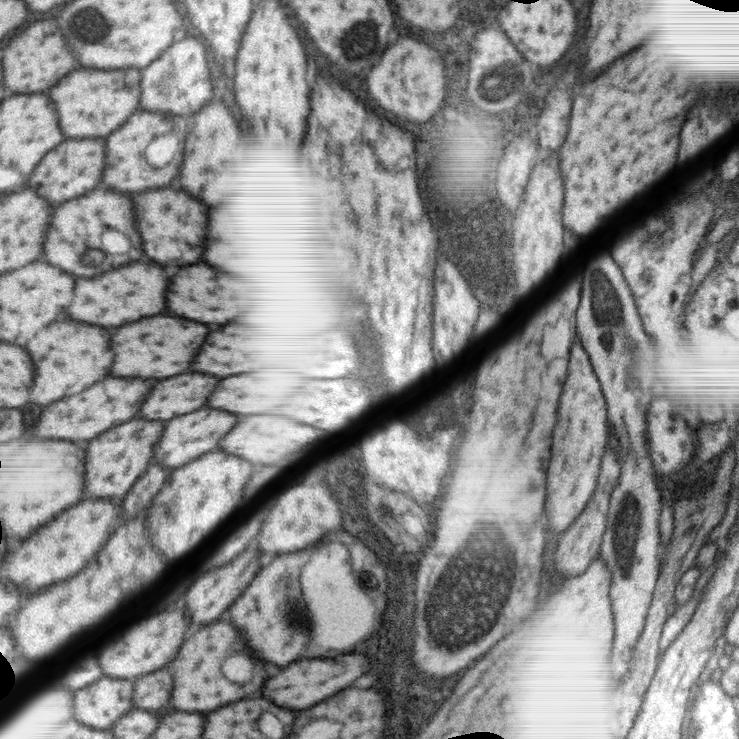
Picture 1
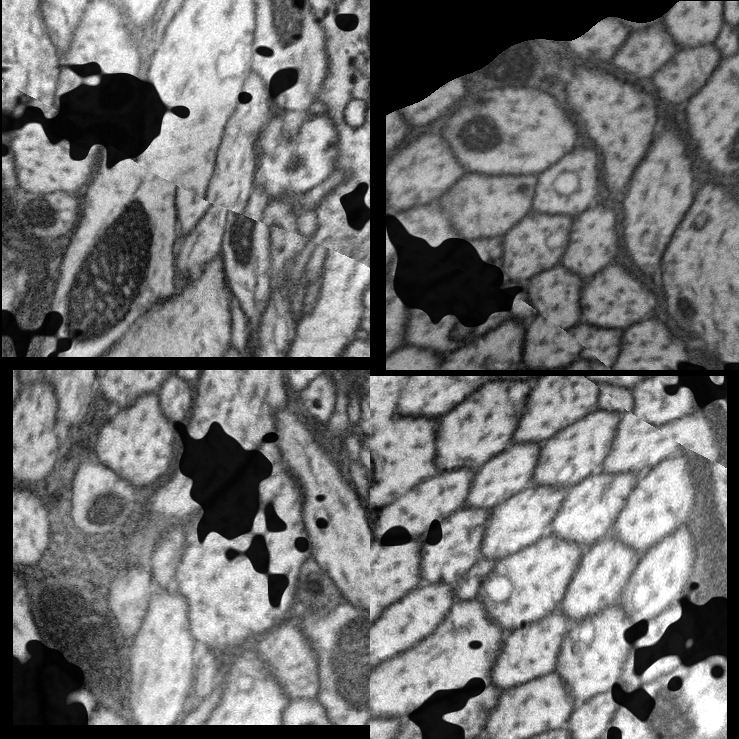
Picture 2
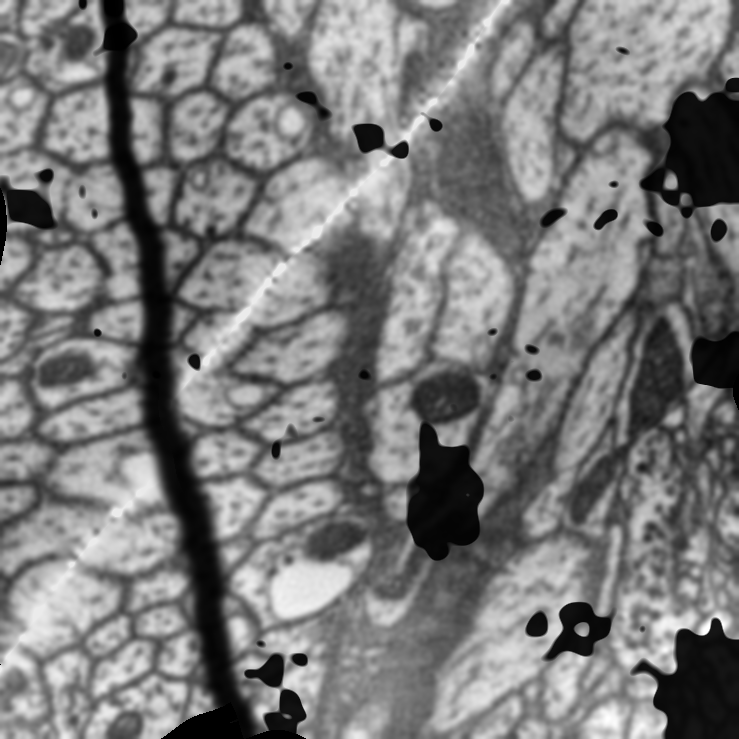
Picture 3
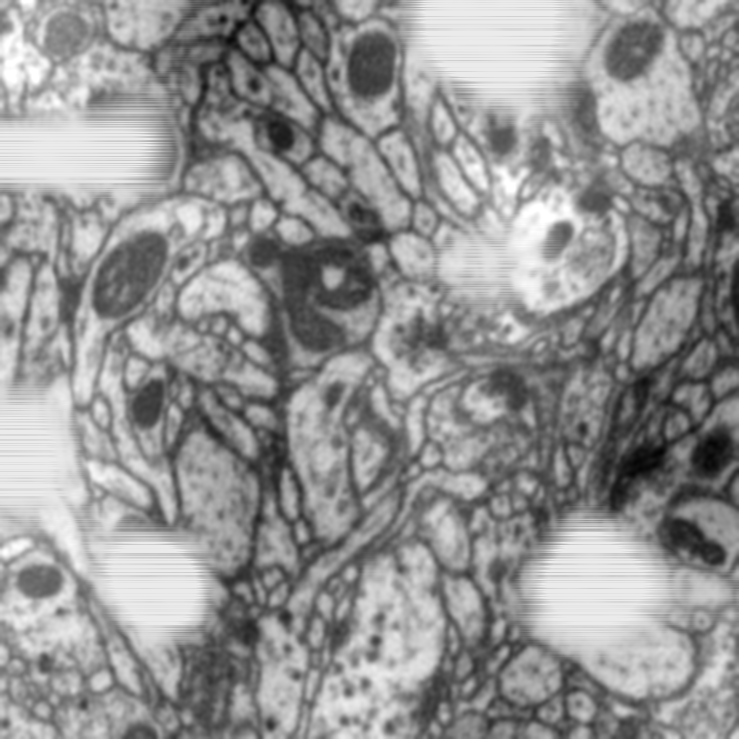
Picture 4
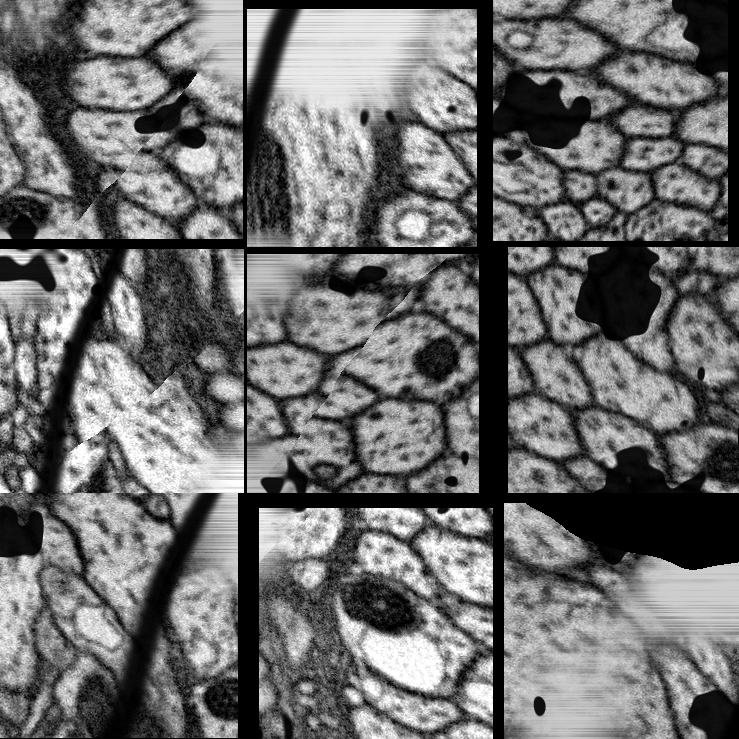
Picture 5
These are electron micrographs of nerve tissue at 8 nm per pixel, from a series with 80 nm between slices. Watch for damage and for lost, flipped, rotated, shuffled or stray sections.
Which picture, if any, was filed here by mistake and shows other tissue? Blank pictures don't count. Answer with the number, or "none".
4

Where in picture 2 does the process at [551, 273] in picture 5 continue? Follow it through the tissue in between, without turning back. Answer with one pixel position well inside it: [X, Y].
[478, 429]

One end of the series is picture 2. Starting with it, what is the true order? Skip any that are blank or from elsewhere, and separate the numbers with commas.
2, 1, 3, 5

